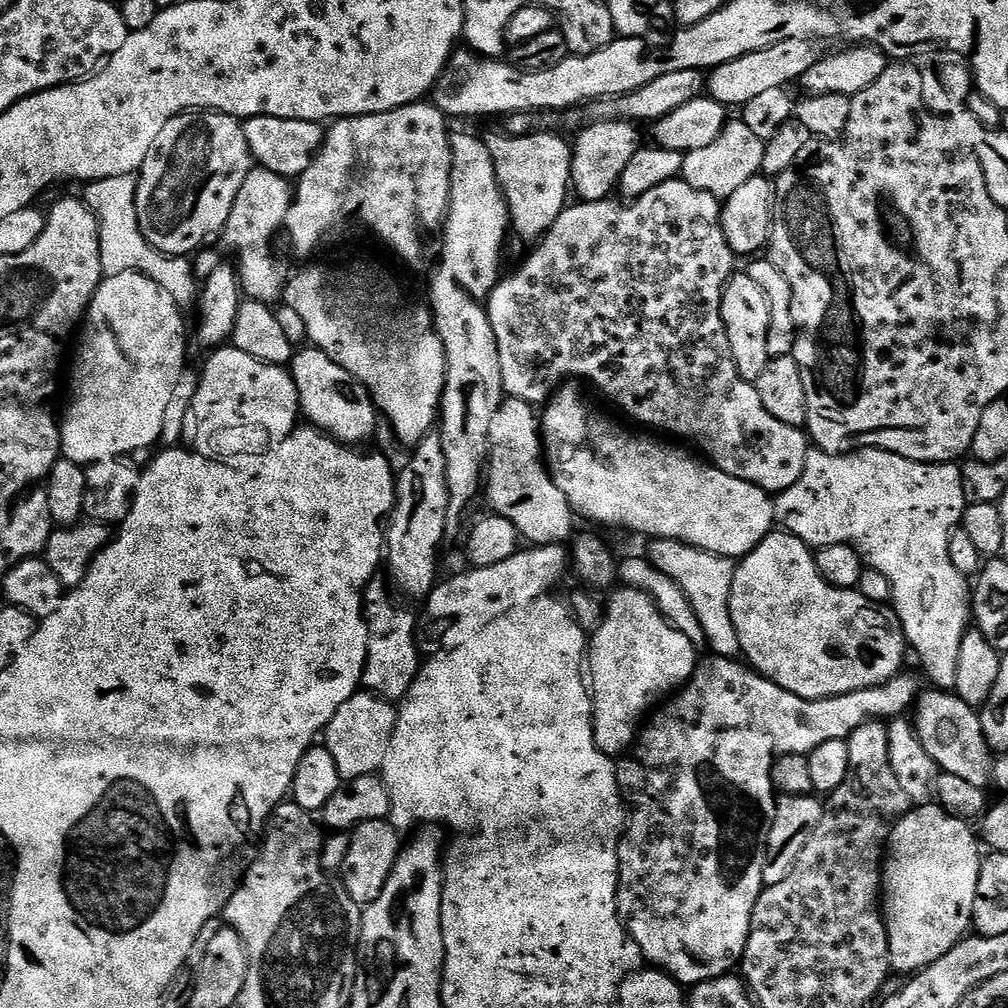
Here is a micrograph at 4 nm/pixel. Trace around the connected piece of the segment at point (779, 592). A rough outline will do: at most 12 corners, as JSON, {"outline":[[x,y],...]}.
{"outline":[[773,530],[736,564],[757,672],[807,700],[901,671],[891,607]]}

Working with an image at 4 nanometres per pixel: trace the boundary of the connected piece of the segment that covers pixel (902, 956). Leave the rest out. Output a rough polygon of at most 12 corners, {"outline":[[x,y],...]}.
{"outline":[[913,807],[886,860],[893,969],[969,935],[982,855],[973,825]]}

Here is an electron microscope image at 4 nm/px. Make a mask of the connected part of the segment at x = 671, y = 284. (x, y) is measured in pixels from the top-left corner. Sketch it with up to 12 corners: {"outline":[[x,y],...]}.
{"outline":[[721,201],[565,207],[486,309],[580,375],[769,494],[810,436],[741,376]]}

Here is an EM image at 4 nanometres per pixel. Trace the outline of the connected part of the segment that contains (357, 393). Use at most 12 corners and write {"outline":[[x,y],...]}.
{"outline":[[323,350],[295,353],[300,407],[348,442],[376,432],[376,401]]}

